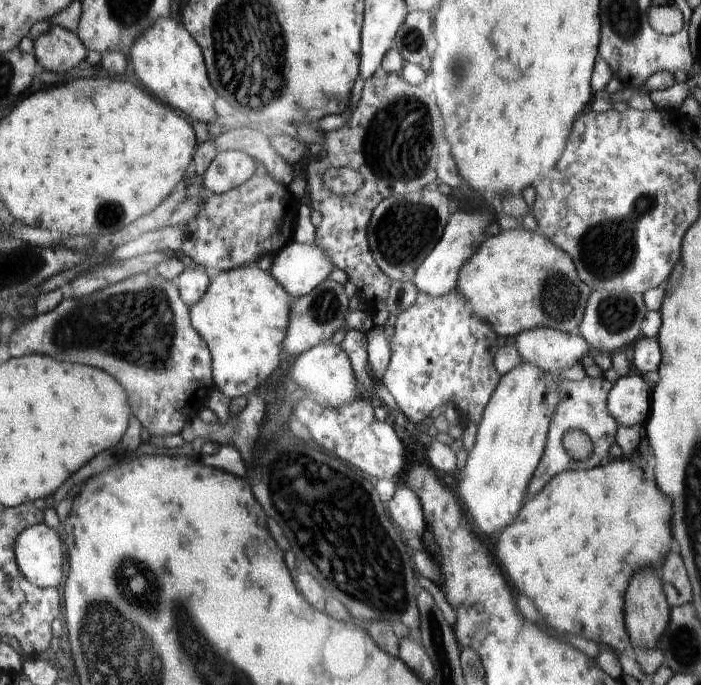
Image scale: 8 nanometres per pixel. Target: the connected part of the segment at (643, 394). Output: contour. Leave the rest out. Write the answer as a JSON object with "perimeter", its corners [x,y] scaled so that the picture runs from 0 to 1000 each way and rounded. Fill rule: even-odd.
{"perimeter":[[[903,542],[882,552],[866,577],[866,596],[880,620],[916,622],[926,609],[929,571],[917,549]]]}

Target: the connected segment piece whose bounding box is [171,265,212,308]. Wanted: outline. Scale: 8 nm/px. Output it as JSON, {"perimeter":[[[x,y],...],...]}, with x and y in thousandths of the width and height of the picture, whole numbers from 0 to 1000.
{"perimeter":[[[280,387],[280,391],[262,391],[262,396],[244,412],[257,423],[257,434],[270,450],[291,431],[300,415],[301,401],[288,388]]]}

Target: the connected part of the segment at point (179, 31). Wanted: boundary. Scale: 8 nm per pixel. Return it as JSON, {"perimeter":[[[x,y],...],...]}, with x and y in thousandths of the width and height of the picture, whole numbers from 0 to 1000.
{"perimeter":[[[244,25],[225,26],[220,38],[214,35],[211,44],[194,55],[185,70],[184,88],[200,120],[238,156],[267,166],[285,180],[298,181],[314,175],[305,164],[308,134],[300,126],[288,76],[265,41]]]}

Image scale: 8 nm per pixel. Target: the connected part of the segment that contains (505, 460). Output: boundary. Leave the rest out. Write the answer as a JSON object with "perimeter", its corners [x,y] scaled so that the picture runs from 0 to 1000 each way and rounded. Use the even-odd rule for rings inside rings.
{"perimeter":[[[746,530],[715,549],[702,572],[653,705],[662,742],[670,745],[668,750],[685,777],[700,782],[710,771],[725,768],[739,750],[748,718],[777,657],[785,613],[799,587],[796,555],[800,553],[797,546]]]}

